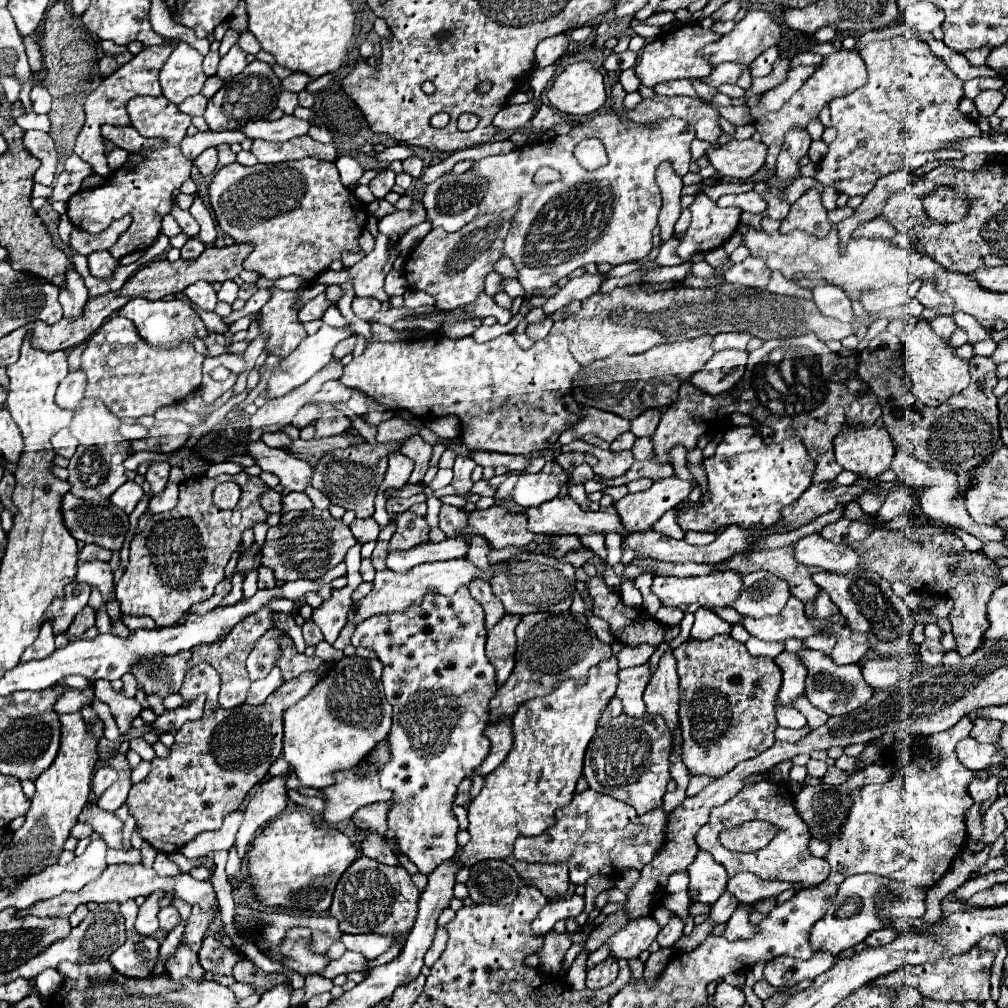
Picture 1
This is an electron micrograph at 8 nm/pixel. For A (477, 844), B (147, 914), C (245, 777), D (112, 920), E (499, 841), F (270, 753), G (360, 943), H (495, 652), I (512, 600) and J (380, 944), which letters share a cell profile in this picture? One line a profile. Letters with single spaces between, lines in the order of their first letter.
A E
B
C F
D
G J
H
I

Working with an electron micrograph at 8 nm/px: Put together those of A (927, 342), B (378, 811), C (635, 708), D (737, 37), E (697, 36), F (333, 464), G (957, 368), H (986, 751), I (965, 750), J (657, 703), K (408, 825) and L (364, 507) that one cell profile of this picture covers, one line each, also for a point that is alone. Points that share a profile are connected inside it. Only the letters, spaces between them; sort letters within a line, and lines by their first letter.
A G
B
C
D
E
F L
H I
J
K

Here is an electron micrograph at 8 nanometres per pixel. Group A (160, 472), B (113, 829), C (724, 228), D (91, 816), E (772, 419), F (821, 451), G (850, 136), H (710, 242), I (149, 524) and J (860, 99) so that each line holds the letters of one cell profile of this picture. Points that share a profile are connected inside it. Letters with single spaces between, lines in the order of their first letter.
A
B D
C H
E F
G J
I

